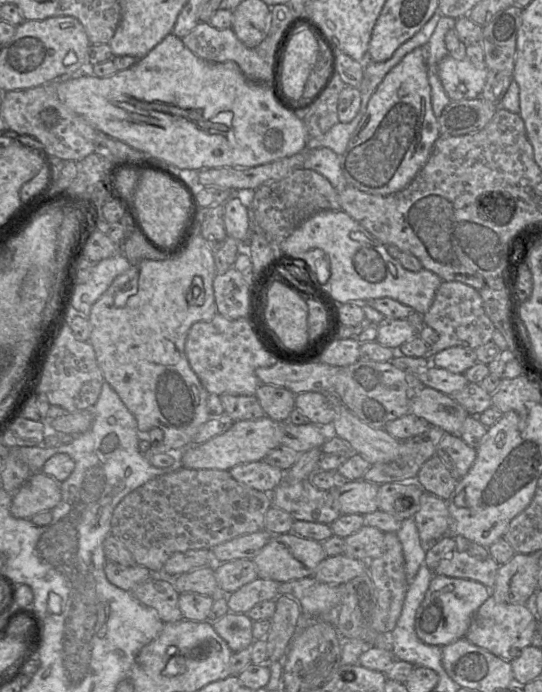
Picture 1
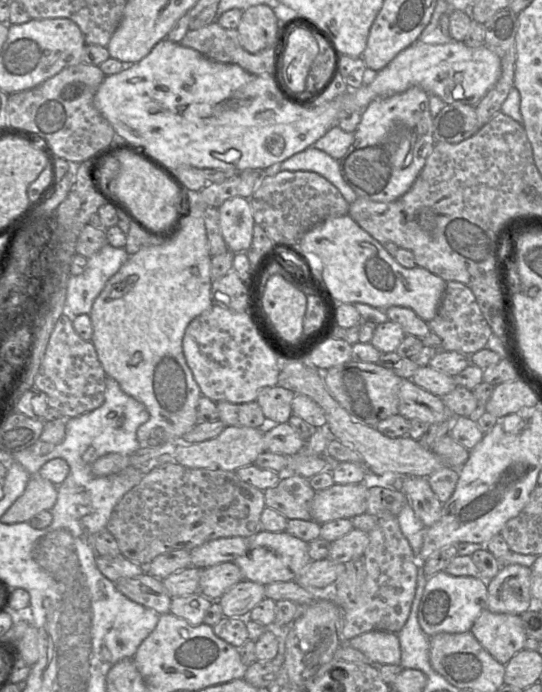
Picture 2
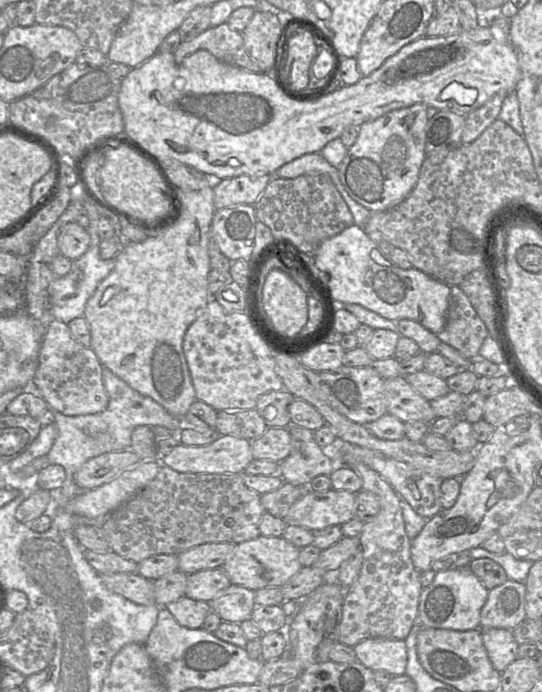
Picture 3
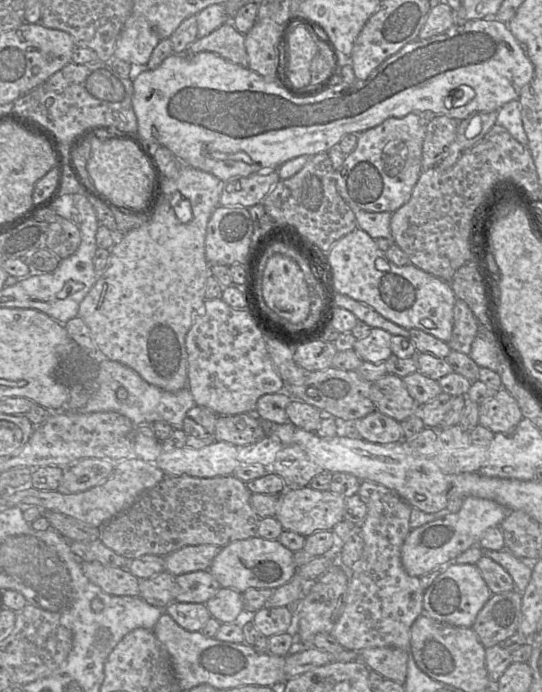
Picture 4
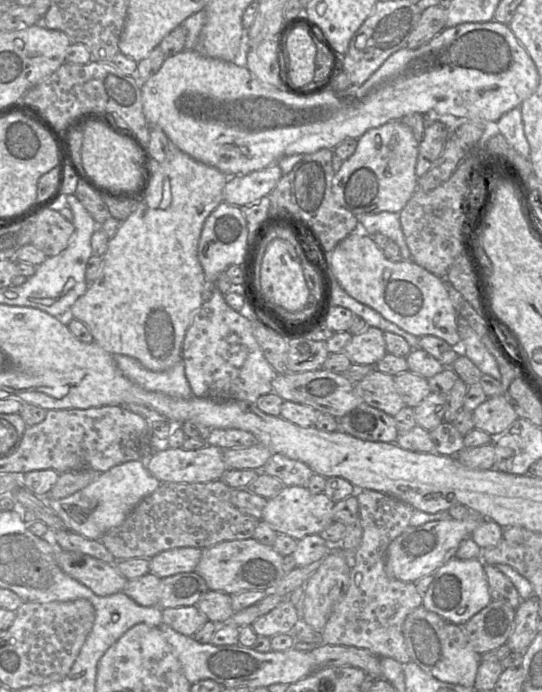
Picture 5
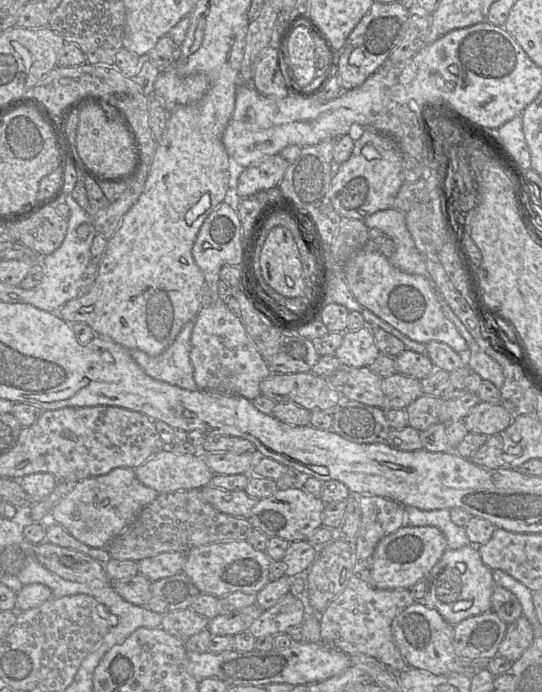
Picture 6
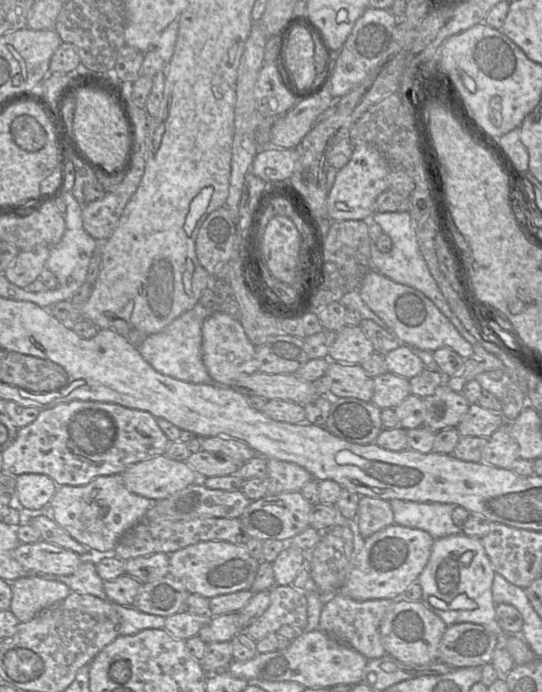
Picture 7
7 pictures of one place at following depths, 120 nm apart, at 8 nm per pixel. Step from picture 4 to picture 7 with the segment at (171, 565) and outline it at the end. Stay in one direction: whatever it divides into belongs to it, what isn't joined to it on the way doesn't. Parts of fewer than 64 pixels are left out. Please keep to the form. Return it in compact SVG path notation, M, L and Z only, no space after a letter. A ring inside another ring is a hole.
M155 553L123 561L125 561L125 574L142 584L169 575L169 555L166 553Z

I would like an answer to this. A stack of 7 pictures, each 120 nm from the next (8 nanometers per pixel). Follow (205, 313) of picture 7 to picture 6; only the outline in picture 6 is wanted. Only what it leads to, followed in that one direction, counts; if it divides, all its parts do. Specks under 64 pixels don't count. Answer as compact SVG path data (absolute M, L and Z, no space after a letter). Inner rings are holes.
M195 320L188 321L172 344L160 355L151 356L139 349L127 349L129 355L151 378L180 388L199 389L190 361L190 338Z

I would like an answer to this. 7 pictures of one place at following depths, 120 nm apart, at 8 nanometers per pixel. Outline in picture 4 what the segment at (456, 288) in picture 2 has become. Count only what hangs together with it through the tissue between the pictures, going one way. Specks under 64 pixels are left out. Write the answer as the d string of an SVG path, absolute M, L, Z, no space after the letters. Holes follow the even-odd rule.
M456 298L454 305L453 330L447 342L451 350L469 355L471 346L478 334L478 319L469 306Z

